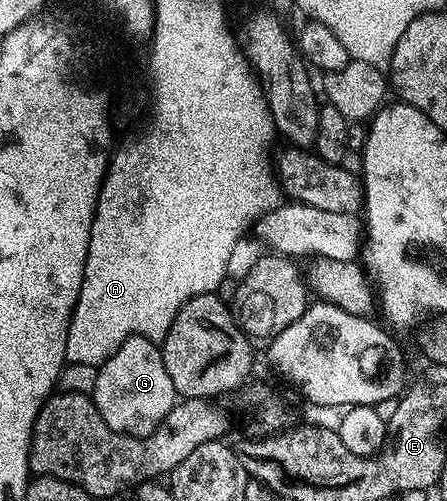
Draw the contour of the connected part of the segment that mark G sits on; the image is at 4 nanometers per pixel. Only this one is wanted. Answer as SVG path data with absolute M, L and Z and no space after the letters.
M143 336L127 337L108 360L98 365L93 399L101 418L110 428L118 432L128 432L131 436L148 436L177 402L177 393L173 381L169 379L169 370L165 370L160 345Z

